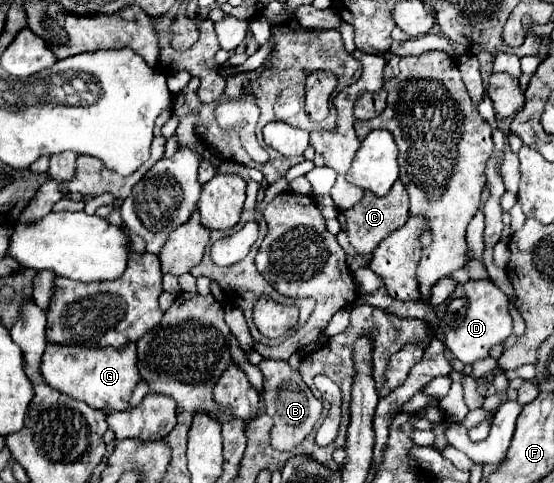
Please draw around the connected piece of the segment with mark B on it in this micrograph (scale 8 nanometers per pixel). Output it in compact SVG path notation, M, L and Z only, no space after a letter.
M263 359L259 363L259 369L263 373L263 391L261 397L265 401L265 413L273 419L271 429L271 447L277 451L291 451L297 447L313 429L321 415L321 401L313 397L311 389L303 383L301 375L291 371L287 361L275 361L275 359Z

